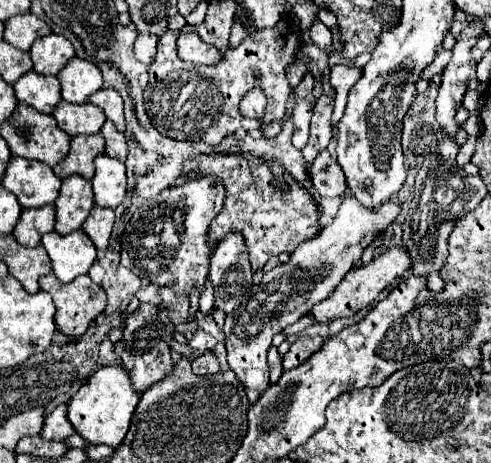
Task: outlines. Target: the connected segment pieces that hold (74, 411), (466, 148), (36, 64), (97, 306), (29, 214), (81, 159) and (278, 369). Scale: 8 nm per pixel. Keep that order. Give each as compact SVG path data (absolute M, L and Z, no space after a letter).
M117 365L117 367L101 367L95 375L89 377L89 381L73 395L69 403L69 421L75 427L79 435L83 435L91 445L109 445L117 447L125 439L131 415L141 399L141 393L135 391L129 373Z
M469 137L469 141L459 149L459 155L457 155L457 165L459 167L463 167L465 163L469 163L471 161L471 155L473 155L473 151L475 151L475 137Z
M47 35L33 43L29 49L29 55L33 59L33 71L41 75L57 75L67 61L75 57L73 45L63 35Z
M45 275L39 279L39 285L45 293L49 293L53 297L53 303L57 307L57 313L55 313L55 325L61 333L65 335L71 335L71 337L79 337L87 331L87 327L97 319L97 315L105 309L107 305L107 297L105 297L105 291L93 283L89 279L89 275L81 275L77 279L73 279L71 283L61 283L55 275Z
M45 205L39 209L23 209L19 223L15 225L13 237L25 245L25 247L35 247L39 245L41 237L55 227L55 207Z
M101 133L97 135L77 135L71 139L71 149L69 155L55 165L55 175L59 179L65 179L73 173L91 179L95 173L93 167L93 159L105 151L105 139L101 137Z
M271 347L271 349L269 349L267 359L269 359L269 369L271 369L271 383L275 383L275 381L281 377L281 373L283 373L281 355L277 353L277 347Z

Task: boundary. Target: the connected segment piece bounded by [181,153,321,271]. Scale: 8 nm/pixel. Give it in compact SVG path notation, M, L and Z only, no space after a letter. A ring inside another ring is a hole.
M221 153L199 155L183 163L181 177L221 179L227 193L223 209L209 225L209 247L211 251L215 251L217 243L225 235L239 233L247 245L249 263L253 271L261 271L271 255L279 255L283 251L291 253L297 245L317 237L321 231L315 199L277 159L249 161L247 157L239 155L221 155Z

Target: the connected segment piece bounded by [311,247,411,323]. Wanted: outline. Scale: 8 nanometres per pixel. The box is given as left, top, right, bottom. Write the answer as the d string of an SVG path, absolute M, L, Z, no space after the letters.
M393 247L393 249L385 251L383 255L375 257L369 265L353 269L353 273L349 273L349 277L345 277L345 281L341 281L341 285L333 291L333 295L329 299L313 305L311 315L313 315L315 323L329 323L333 319L355 315L359 309L373 303L373 299L379 295L379 291L383 287L387 287L393 281L399 281L403 277L403 273L409 269L409 265L411 265L411 261L409 261L409 255L405 253L405 249L403 247L401 249Z

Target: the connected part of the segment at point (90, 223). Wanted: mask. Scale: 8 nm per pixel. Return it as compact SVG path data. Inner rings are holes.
M93 205L89 217L83 223L83 231L89 235L89 239L93 241L93 245L97 247L97 251L105 251L109 237L111 237L111 229L113 229L113 209L107 207L97 207Z

